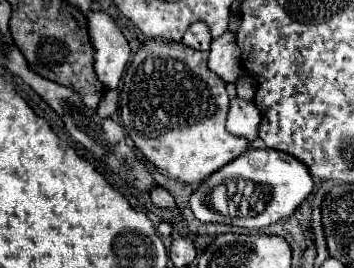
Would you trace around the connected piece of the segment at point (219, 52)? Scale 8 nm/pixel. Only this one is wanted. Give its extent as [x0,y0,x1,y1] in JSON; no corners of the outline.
[209,32,241,84]

